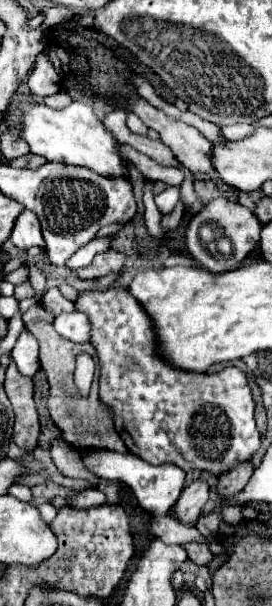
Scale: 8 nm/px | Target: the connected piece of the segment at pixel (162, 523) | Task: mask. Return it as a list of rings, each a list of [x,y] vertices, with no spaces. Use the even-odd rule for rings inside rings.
[[[162,515],[162,517],[154,517],[152,519],[152,535],[162,539],[164,543],[188,543],[188,541],[202,541],[208,545],[208,539],[202,537],[198,533],[196,527],[184,525],[180,521],[176,521],[170,515]]]

